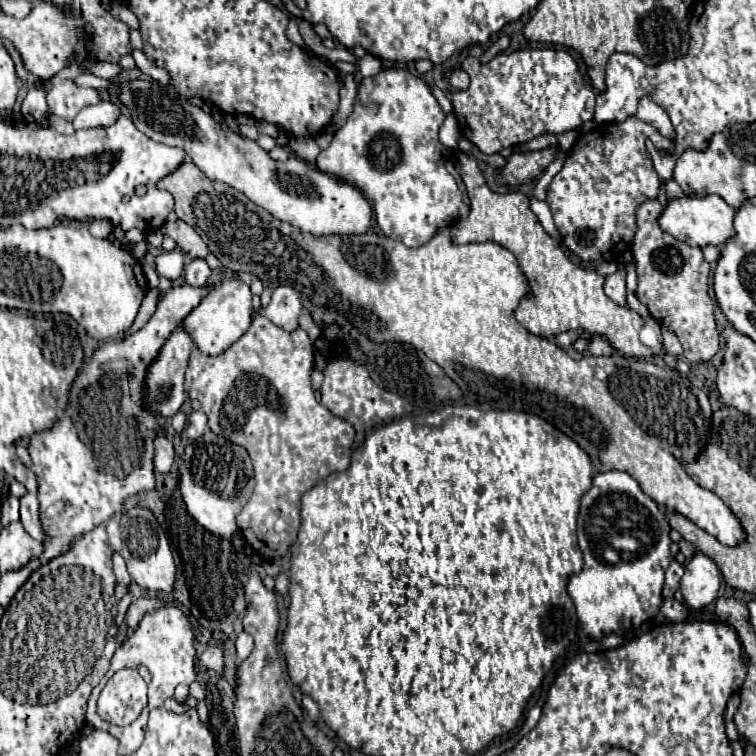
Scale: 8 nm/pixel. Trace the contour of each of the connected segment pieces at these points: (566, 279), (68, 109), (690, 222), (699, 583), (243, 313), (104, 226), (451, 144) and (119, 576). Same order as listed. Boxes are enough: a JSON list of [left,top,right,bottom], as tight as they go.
[[450,152,654,358],[46,62,100,122],[658,194,734,246],[680,552,720,610],[180,280,252,356],[89,220,112,238],[440,114,460,150],[112,550,130,584]]

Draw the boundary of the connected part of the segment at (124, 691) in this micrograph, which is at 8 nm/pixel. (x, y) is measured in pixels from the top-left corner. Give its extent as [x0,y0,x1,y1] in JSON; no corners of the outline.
[98,668,148,726]

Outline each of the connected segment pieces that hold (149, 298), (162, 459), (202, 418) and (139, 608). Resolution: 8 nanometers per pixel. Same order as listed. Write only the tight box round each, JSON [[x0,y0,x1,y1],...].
[[126,290,158,334],[154,428,174,474],[184,410,206,440],[126,596,158,628]]

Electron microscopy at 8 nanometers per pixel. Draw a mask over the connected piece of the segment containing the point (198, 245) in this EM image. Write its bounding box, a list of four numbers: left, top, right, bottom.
[162,220,208,258]

